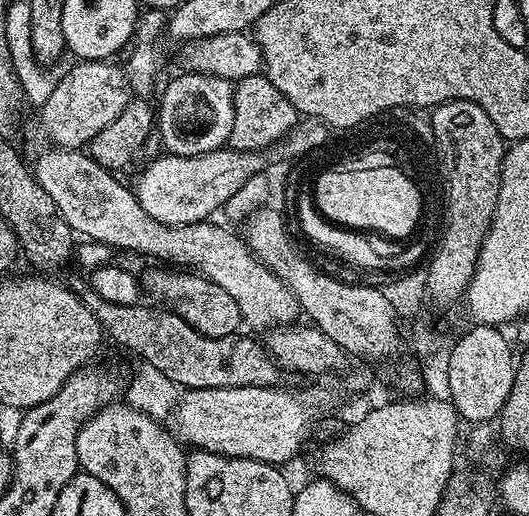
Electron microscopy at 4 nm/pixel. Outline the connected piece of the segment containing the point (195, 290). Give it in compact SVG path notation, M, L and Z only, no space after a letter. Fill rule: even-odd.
M149 267L140 276L140 283L145 293L156 296L157 301L163 302L173 313L179 315L198 333L211 338L235 333L242 324L243 318L238 312L238 304L218 284L214 284L195 272L172 272L160 268Z

